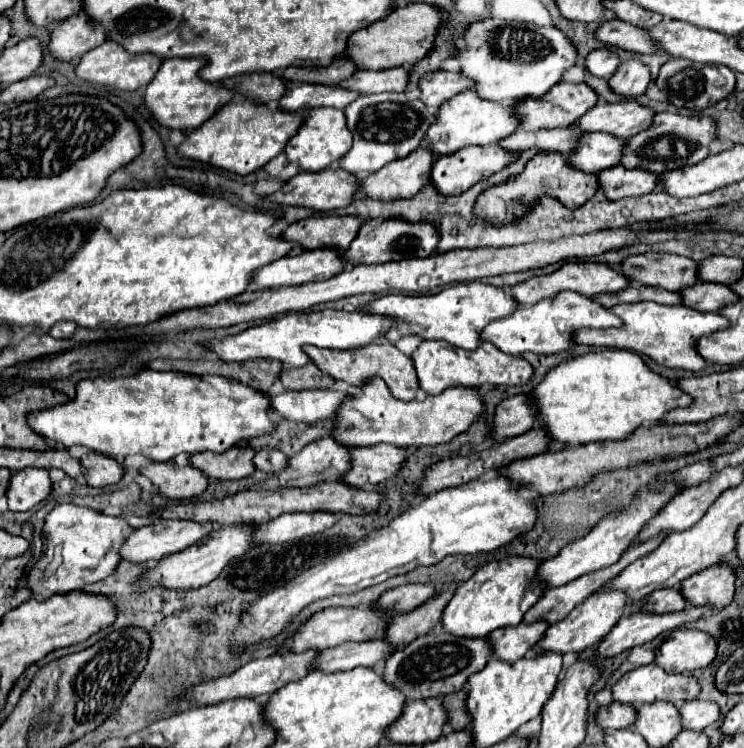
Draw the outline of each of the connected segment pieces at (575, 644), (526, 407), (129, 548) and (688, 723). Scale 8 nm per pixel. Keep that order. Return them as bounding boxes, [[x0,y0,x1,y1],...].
[[538,589,626,653],[488,395,536,441],[122,521,212,563],[680,701,720,731]]

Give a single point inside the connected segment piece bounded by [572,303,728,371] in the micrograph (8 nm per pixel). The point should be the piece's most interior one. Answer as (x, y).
(667, 334)

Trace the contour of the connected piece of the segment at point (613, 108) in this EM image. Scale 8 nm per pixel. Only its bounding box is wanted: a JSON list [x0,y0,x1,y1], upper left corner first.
[580,99,654,139]

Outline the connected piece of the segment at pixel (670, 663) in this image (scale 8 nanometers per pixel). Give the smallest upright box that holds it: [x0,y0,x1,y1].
[656,629,718,673]

